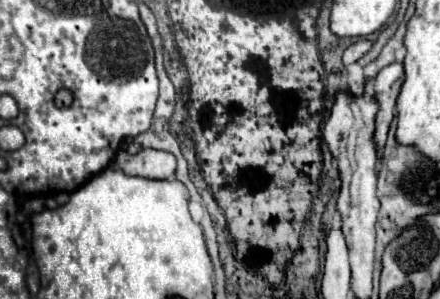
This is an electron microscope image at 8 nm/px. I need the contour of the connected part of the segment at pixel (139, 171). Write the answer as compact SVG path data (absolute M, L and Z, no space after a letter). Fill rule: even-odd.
M139 150L137 154L119 152L111 164L113 168L125 172L127 176L149 178L149 180L167 180L175 174L175 156L161 150Z

